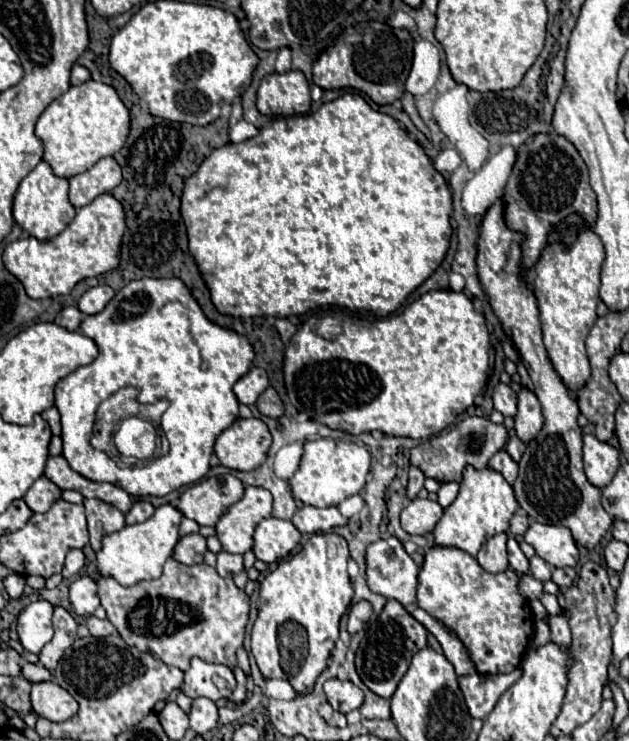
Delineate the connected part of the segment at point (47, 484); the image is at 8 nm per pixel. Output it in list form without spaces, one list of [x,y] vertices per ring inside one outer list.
[[[39,477],[31,489],[25,493],[23,501],[27,503],[27,507],[35,513],[45,513],[57,499],[61,497],[61,489],[55,487],[55,483],[51,483],[47,477]]]

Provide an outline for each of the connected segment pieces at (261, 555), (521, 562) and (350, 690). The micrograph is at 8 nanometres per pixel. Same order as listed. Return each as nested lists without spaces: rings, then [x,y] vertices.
[[[267,517],[255,527],[253,553],[257,559],[265,563],[275,563],[287,557],[297,547],[299,539],[301,533],[295,529],[291,521]]]
[[[509,537],[507,541],[507,549],[509,549],[509,565],[517,571],[517,573],[529,573],[529,559],[523,555],[523,551],[519,549],[519,543]]]
[[[329,679],[323,685],[329,705],[339,713],[349,713],[353,709],[359,709],[363,703],[363,691],[355,687],[351,681],[339,681]]]

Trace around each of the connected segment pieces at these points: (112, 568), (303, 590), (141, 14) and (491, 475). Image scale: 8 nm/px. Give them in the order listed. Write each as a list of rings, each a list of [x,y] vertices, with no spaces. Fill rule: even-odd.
[[[161,505],[155,509],[155,515],[145,523],[125,525],[121,531],[103,537],[101,549],[95,553],[97,573],[101,577],[113,577],[123,587],[137,585],[141,581],[151,581],[161,577],[163,563],[171,557],[175,543],[179,541],[179,523],[181,513],[171,505]]]
[[[315,533],[301,547],[299,553],[281,561],[265,579],[261,581],[261,607],[257,621],[251,631],[251,653],[263,673],[271,679],[287,679],[297,693],[311,691],[319,673],[327,667],[327,659],[335,641],[339,639],[339,621],[349,609],[353,599],[353,587],[347,573],[349,547],[345,537],[337,533]]]
[[[151,1],[143,5],[125,27],[121,27],[109,45],[109,65],[117,71],[149,107],[149,113],[161,119],[207,125],[221,115],[221,107],[239,97],[249,85],[257,65],[257,55],[245,41],[237,19],[219,7],[179,3],[179,1]]]
[[[467,465],[463,471],[463,477],[459,481],[457,499],[445,509],[443,517],[435,525],[435,531],[433,531],[435,543],[447,545],[447,547],[459,547],[475,557],[479,547],[489,537],[507,531],[507,523],[509,523],[511,515],[517,511],[517,507],[519,507],[519,503],[513,495],[513,489],[503,479],[501,473],[497,473],[491,467],[475,469],[473,465]]]

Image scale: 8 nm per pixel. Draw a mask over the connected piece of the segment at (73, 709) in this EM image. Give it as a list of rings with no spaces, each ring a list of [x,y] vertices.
[[[55,681],[35,683],[31,689],[33,711],[49,721],[67,721],[77,713],[77,701]]]

